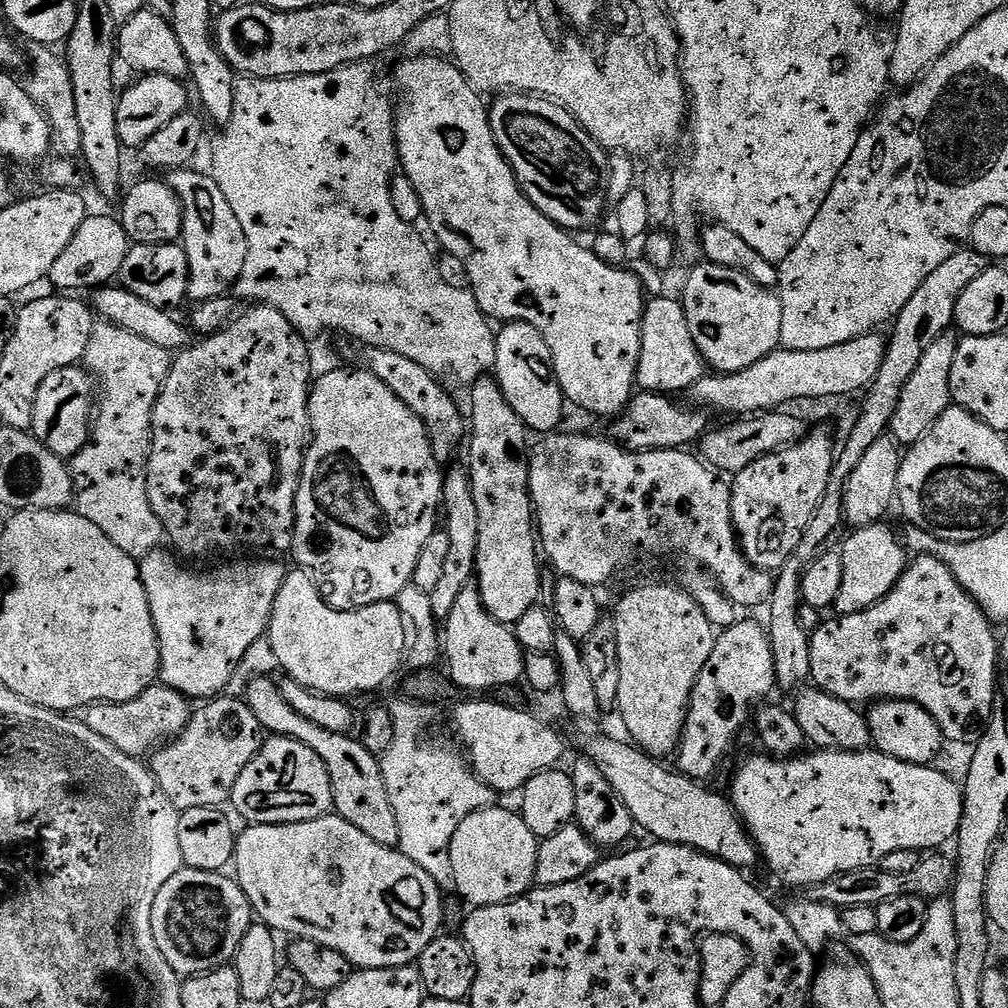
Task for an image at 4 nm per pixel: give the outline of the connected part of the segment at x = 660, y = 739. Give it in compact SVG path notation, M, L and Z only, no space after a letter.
M648 584L626 593L614 611L614 619L618 630L618 662L622 670L618 685L618 716L624 719L624 728L632 735L631 743L641 752L647 752L653 758L664 758L660 756L668 756L671 752L673 755L680 747L696 679L716 645L717 629L696 605L693 595L688 593L687 596L682 589L671 588L668 584Z

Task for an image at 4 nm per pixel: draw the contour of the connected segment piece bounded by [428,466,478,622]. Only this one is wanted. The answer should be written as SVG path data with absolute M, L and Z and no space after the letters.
M452 466L447 469L444 478L444 498L442 501L442 528L450 538L450 554L446 558L442 579L434 590L428 593L430 610L434 610L437 621L447 621L448 615L454 610L454 602L458 594L473 583L476 575L476 555L478 554L478 510L474 506L472 479L468 477L467 467Z

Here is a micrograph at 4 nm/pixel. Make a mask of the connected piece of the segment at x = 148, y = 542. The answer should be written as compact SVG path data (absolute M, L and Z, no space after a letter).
M100 322L92 329L82 361L83 367L98 381L102 396L98 398L90 441L70 462L74 504L80 516L93 522L123 553L137 560L157 551L165 537L164 528L149 502L148 462L152 449L152 411L170 374L173 359L173 353L162 350L162 346L154 346L113 324Z

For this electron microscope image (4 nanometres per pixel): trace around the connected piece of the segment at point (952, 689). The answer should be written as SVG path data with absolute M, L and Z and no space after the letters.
M917 555L907 565L907 568L900 576L900 580L890 590L886 599L878 601L874 606L870 606L858 614L831 619L825 619L810 636L812 641L812 675L810 680L815 687L820 688L823 692L828 692L834 698L857 706L864 706L864 703L867 705L869 702L887 702L889 700L902 700L922 706L922 710L926 710L936 719L936 726L944 731L945 741L951 743L953 740L956 744L974 746L980 741L982 734L986 734L988 724L992 720L993 711L997 707L996 636L992 633L994 624L993 621L988 619L988 615L976 605L970 593L962 590L958 578L954 578L954 574L950 574L950 570L941 560L933 556Z

